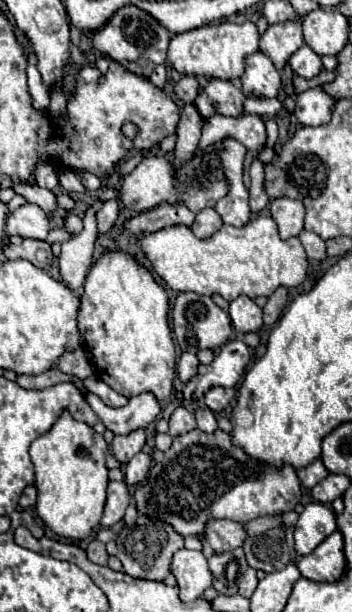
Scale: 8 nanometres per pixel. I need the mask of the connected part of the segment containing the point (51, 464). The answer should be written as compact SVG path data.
M62 410L54 426L32 442L30 458L36 468L34 484L38 488L36 512L58 536L86 538L98 526L110 482L106 468L108 450L104 436L90 424L72 418L68 410Z

